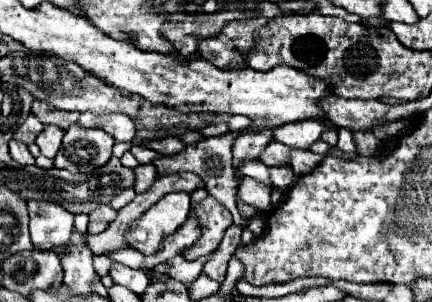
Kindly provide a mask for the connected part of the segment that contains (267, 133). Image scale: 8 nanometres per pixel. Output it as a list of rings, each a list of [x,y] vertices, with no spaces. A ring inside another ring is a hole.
[[[265,129],[265,131],[259,131],[259,133],[243,133],[241,137],[237,137],[235,145],[233,145],[233,169],[239,171],[239,165],[243,161],[249,161],[249,159],[259,161],[263,149],[271,141],[273,141],[271,129]]]

